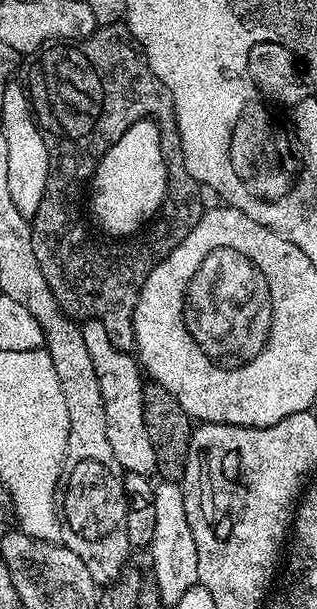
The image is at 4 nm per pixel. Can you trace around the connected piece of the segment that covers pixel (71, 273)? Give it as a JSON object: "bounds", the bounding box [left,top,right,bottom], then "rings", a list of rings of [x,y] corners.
{"bounds":[27,23,203,353],"rings":[[[124,23],[107,24],[98,27],[93,35],[88,36],[86,40],[78,40],[76,42],[57,42],[52,46],[46,46],[32,53],[29,64],[29,84],[27,83],[27,95],[29,97],[29,106],[33,109],[33,118],[37,122],[37,127],[41,130],[41,136],[49,136],[49,144],[47,148],[53,148],[53,156],[57,156],[57,164],[61,164],[61,168],[65,168],[65,172],[77,172],[77,176],[85,176],[85,172],[89,172],[89,168],[93,168],[93,160],[97,160],[97,156],[101,156],[101,148],[105,148],[105,144],[109,144],[109,140],[119,140],[121,132],[125,132],[125,128],[129,128],[129,124],[133,124],[133,120],[144,120],[150,114],[160,114],[162,124],[162,136],[165,141],[163,146],[163,162],[167,166],[167,174],[169,175],[169,192],[164,196],[161,202],[161,209],[165,211],[165,220],[161,220],[161,224],[157,224],[157,228],[153,228],[153,236],[145,236],[145,240],[137,240],[137,244],[125,244],[125,248],[93,248],[93,244],[89,244],[89,240],[81,240],[81,228],[77,228],[77,220],[73,220],[73,212],[70,207],[65,208],[65,196],[61,196],[61,208],[57,208],[57,216],[49,215],[45,220],[45,215],[41,216],[41,220],[32,217],[31,224],[48,224],[49,226],[57,224],[57,232],[41,232],[41,240],[45,240],[45,244],[49,244],[49,236],[53,236],[53,244],[49,244],[49,248],[45,248],[45,252],[34,252],[35,258],[41,256],[39,266],[43,270],[43,278],[47,278],[47,286],[51,286],[51,294],[55,298],[55,302],[59,302],[59,306],[67,316],[74,318],[88,318],[103,322],[103,330],[107,330],[111,334],[111,342],[115,342],[115,346],[119,350],[132,353],[135,348],[135,330],[133,329],[133,319],[135,318],[135,306],[139,302],[139,294],[143,290],[143,286],[147,282],[147,278],[151,274],[149,264],[153,264],[153,260],[157,260],[160,264],[163,262],[161,256],[167,258],[171,254],[171,250],[175,250],[175,246],[179,246],[179,242],[183,242],[183,238],[187,238],[189,231],[195,227],[199,219],[199,213],[202,211],[203,205],[197,195],[203,192],[202,185],[198,184],[197,179],[189,173],[187,166],[181,163],[181,142],[174,136],[174,125],[176,118],[173,117],[173,95],[167,90],[167,86],[163,86],[161,77],[156,76],[151,70],[149,59],[145,56],[145,49],[141,43],[131,34],[131,30]]]}

